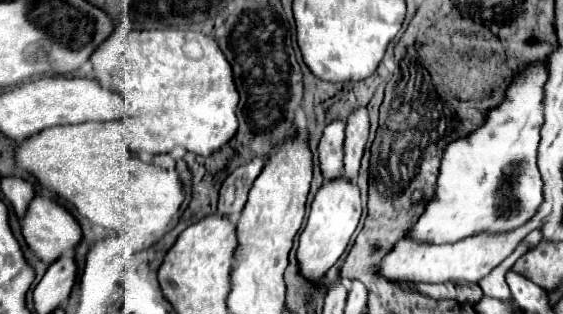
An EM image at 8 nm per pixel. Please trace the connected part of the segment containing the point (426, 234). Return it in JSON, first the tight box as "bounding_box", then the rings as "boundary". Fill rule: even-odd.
{"bounding_box":[409,62,547,244],"boundary":[[[547,62],[531,64],[517,76],[517,82],[509,86],[503,104],[487,112],[487,120],[481,128],[447,146],[437,180],[437,194],[427,204],[409,238],[433,244],[455,242],[483,230],[505,232],[517,228],[535,214],[543,198],[537,144],[543,124],[541,100],[545,80]]]}

